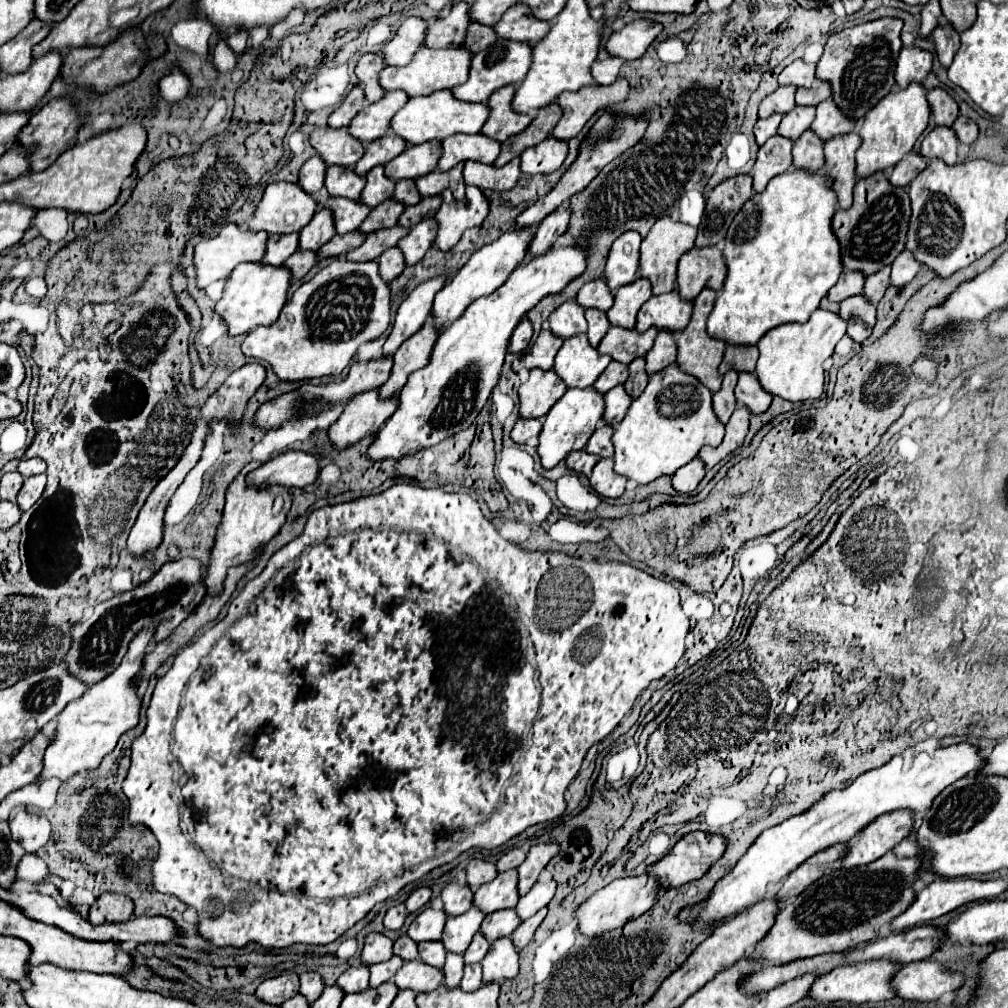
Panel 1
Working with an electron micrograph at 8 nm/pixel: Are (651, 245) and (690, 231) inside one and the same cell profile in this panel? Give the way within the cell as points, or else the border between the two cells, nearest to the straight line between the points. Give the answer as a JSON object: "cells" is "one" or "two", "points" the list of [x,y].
{"cells":"one","points":[[666,241]]}

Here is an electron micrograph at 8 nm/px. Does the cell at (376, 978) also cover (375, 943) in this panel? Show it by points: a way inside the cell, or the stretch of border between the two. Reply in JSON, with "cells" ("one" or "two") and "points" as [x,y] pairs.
{"cells":"two","points":[[369,965],[374,965],[380,962],[385,962],[386,960],[390,960],[390,958],[394,955]]}

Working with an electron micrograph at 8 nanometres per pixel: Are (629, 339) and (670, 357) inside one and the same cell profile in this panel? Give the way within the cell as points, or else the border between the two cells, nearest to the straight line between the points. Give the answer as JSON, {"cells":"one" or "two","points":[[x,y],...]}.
{"cells":"two","points":[[645,357],[646,354],[650,351],[650,348],[652,348],[652,346],[654,345],[656,336],[658,335],[658,331]]}

